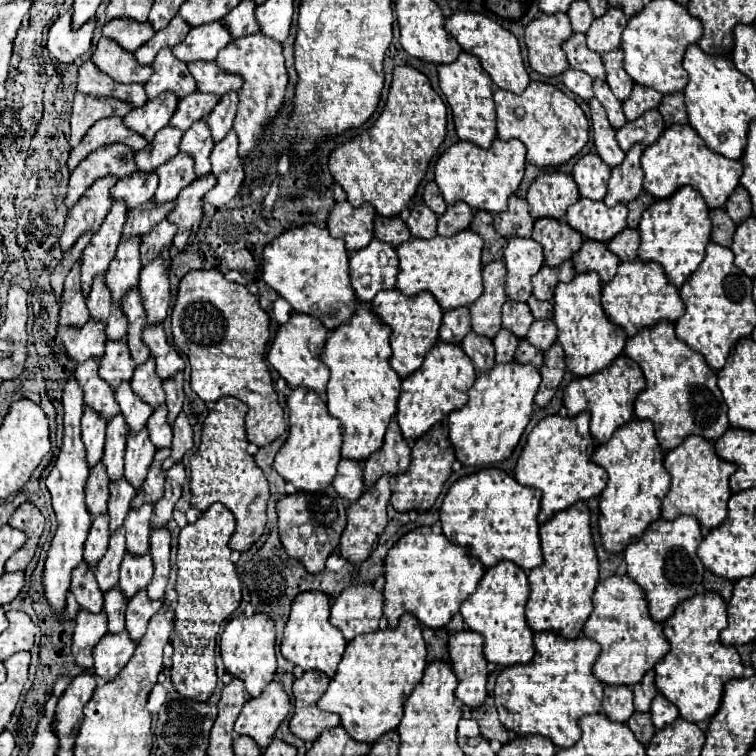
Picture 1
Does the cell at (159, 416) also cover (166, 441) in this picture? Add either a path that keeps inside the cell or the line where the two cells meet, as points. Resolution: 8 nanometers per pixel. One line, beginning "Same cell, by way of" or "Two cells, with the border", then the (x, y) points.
Same cell, by way of (159, 435)

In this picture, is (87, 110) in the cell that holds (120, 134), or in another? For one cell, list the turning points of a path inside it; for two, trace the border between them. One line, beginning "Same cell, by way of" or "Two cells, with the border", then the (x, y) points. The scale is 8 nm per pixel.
Two cells, with the border (71, 149), (79, 147), (84, 135), (87, 135), (87, 132), (97, 122), (105, 118), (112, 118), (113, 116), (122, 118)

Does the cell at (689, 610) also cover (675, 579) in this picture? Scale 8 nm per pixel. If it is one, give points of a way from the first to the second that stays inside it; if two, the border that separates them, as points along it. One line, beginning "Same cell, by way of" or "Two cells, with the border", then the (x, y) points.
Two cells, with the border (663, 623), (672, 615), (678, 603), (696, 596), (703, 590)

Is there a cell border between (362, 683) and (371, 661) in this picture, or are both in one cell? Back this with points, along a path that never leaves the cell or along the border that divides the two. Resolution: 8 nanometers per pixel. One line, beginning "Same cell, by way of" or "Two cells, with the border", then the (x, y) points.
Same cell, by way of (365, 670)

